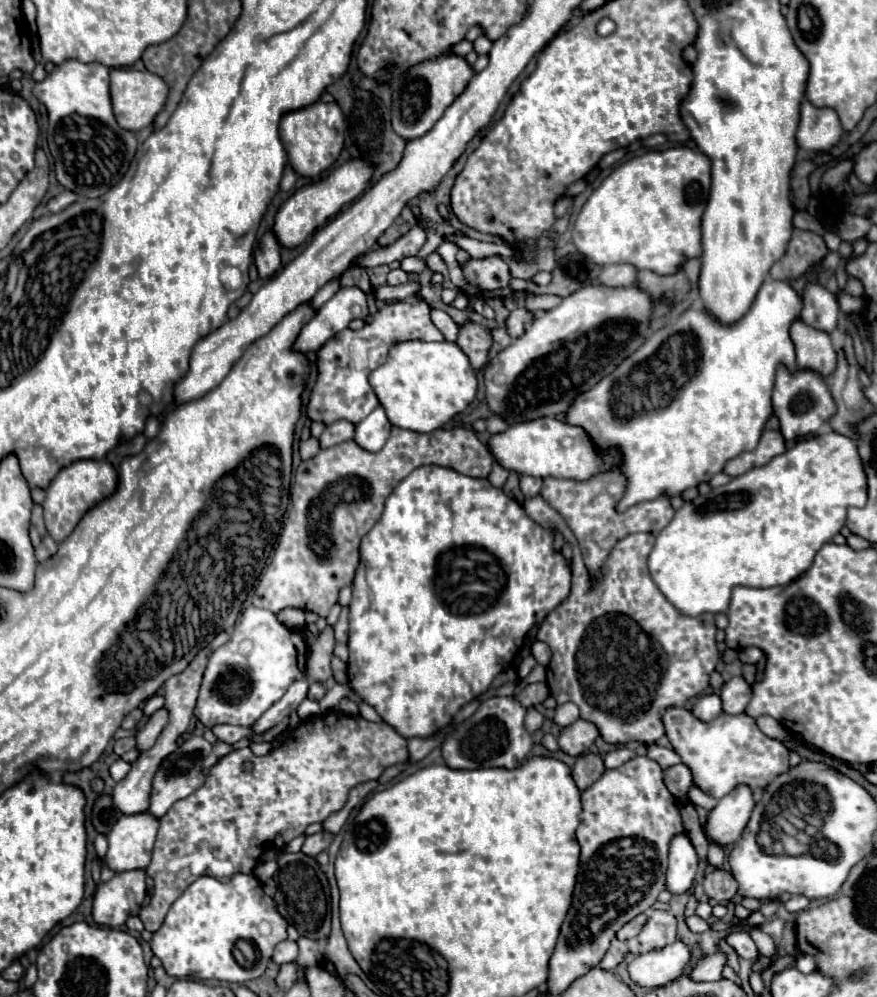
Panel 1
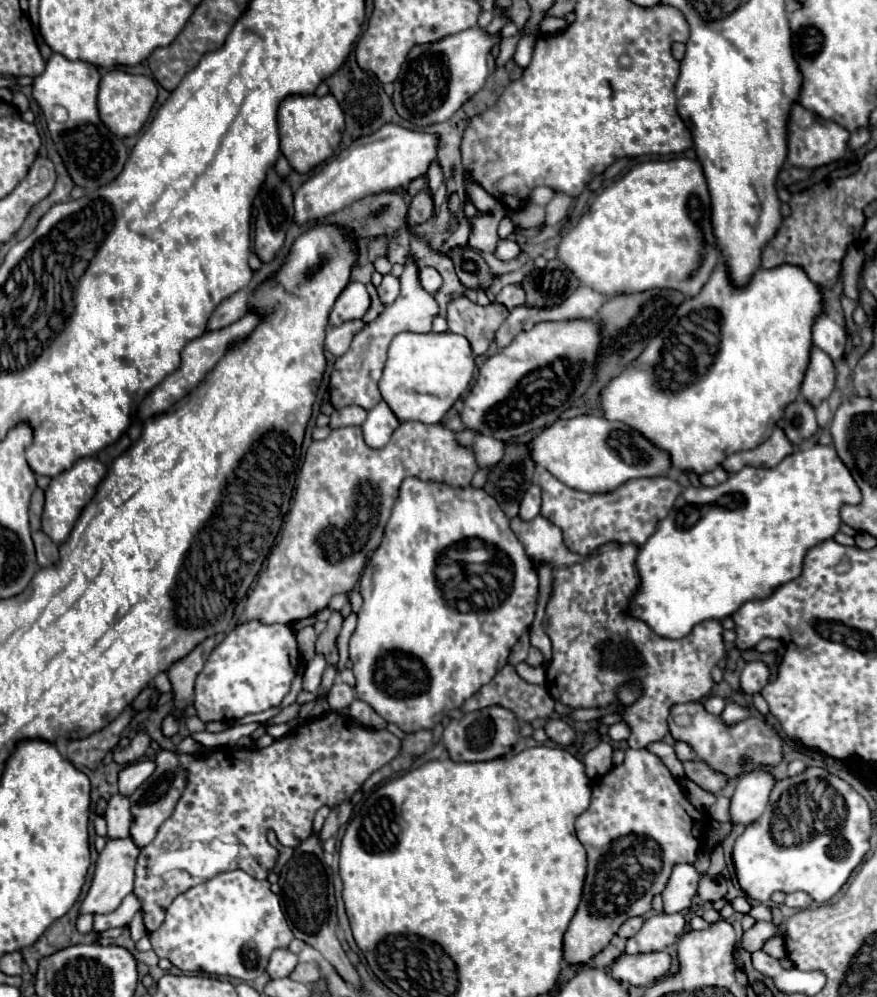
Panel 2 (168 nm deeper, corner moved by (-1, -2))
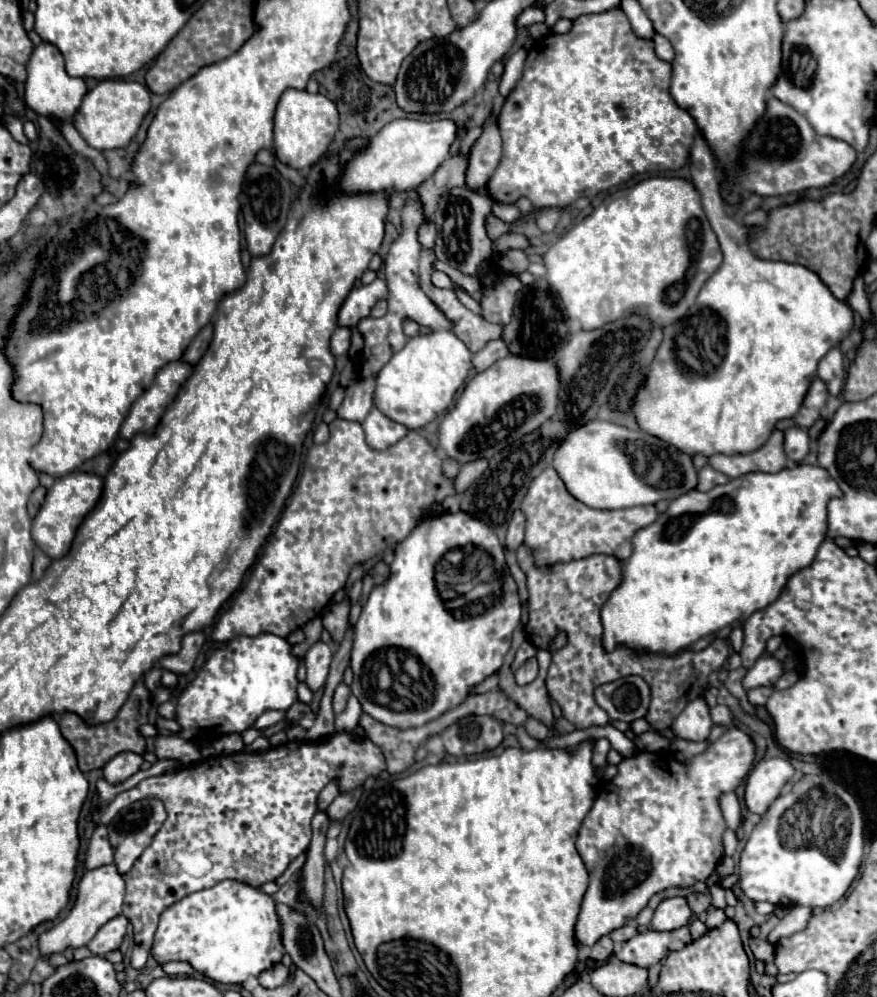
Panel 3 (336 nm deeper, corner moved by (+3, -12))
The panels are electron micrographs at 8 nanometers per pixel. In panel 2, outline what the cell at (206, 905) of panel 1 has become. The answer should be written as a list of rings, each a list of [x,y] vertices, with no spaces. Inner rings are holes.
[[[227,871],[219,873],[213,879],[191,887],[189,891],[181,893],[167,909],[167,917],[163,925],[149,933],[153,951],[159,957],[165,957],[181,969],[183,973],[207,973],[219,977],[235,977],[241,981],[251,981],[265,973],[267,961],[273,949],[287,947],[293,939],[293,931],[287,925],[287,919],[281,911],[279,897],[271,893],[269,881],[259,881],[245,871]]]

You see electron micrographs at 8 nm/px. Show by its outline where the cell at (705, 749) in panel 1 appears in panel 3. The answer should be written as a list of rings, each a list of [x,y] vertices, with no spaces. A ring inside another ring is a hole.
[[[697,697],[673,719],[673,733],[687,741],[703,741],[709,737],[713,721],[709,717],[709,705],[705,697]]]

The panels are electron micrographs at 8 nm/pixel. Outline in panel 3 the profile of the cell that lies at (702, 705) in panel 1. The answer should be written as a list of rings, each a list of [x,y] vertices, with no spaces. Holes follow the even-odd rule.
[[[715,705],[713,709],[711,709],[711,719],[713,719],[713,723],[717,723],[717,725],[731,725],[733,723],[733,711],[727,707],[727,705]]]

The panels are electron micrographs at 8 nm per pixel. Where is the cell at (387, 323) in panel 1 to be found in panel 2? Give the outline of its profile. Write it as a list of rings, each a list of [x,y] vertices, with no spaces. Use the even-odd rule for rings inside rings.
[[[409,255],[405,263],[405,271],[399,277],[401,279],[401,295],[395,299],[395,303],[387,305],[385,311],[371,323],[363,327],[363,331],[355,337],[351,349],[337,357],[331,377],[329,377],[329,401],[335,409],[347,407],[347,405],[359,405],[365,411],[373,409],[381,401],[381,393],[377,389],[377,381],[381,377],[385,359],[387,359],[387,347],[391,339],[401,331],[413,331],[413,333],[429,333],[433,317],[439,313],[437,301],[433,295],[429,295],[417,279],[417,265],[413,257]]]

